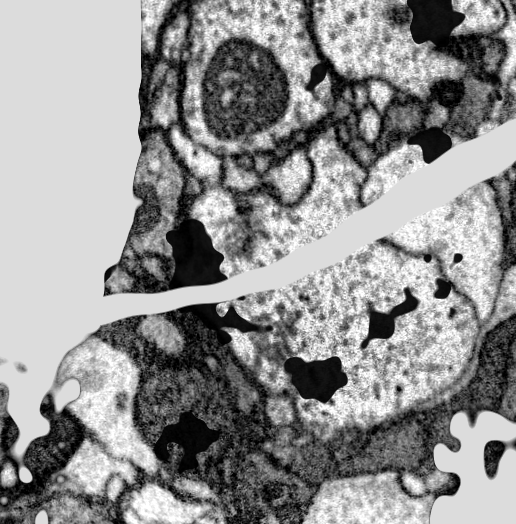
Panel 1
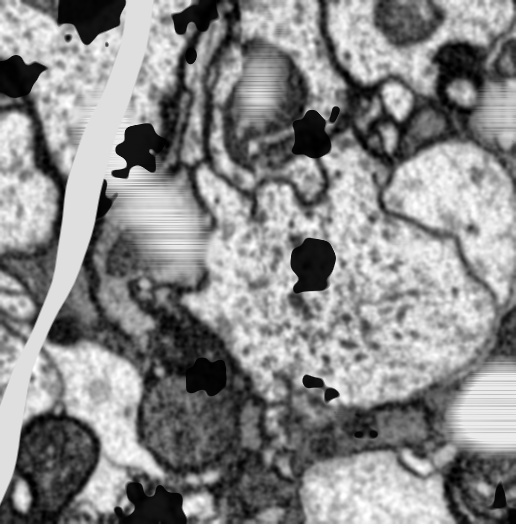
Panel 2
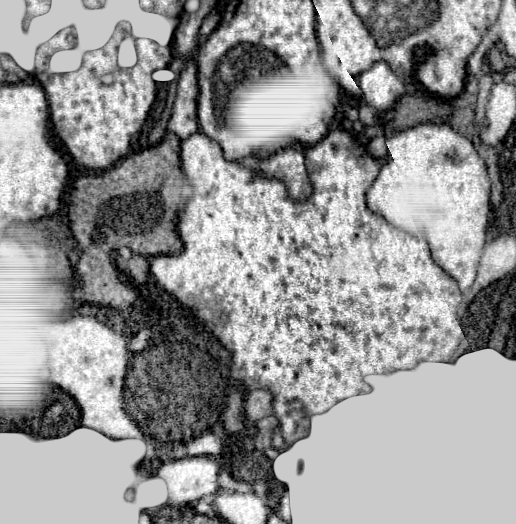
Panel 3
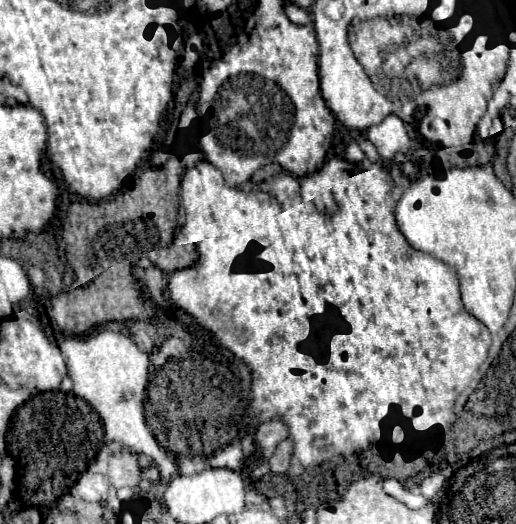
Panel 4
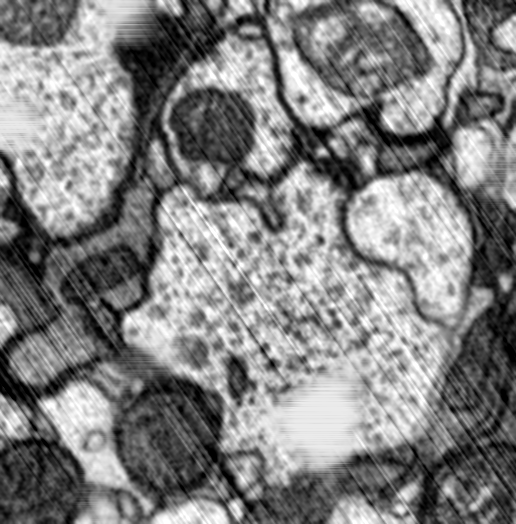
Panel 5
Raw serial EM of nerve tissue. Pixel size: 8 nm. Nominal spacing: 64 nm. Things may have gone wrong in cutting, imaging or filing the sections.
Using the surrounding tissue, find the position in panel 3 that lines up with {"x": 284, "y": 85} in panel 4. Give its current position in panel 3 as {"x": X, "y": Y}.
{"x": 283, "y": 56}

